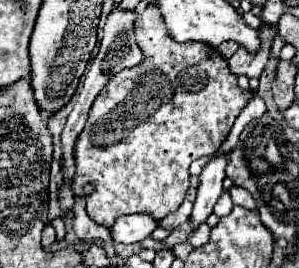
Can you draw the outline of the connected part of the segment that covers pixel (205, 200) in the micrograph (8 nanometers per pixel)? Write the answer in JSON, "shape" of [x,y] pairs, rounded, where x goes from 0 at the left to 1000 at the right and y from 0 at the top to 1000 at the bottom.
{"shape":[[[759,578],[706,593],[679,646],[672,646],[672,683],[659,705],[659,750],[645,765],[645,795],[639,795],[639,840],[632,840],[632,869],[659,862],[659,847],[672,832],[692,825],[692,810],[712,795],[712,772],[726,757],[726,743],[746,720],[746,668],[753,668],[753,616],[759,616]]]}

